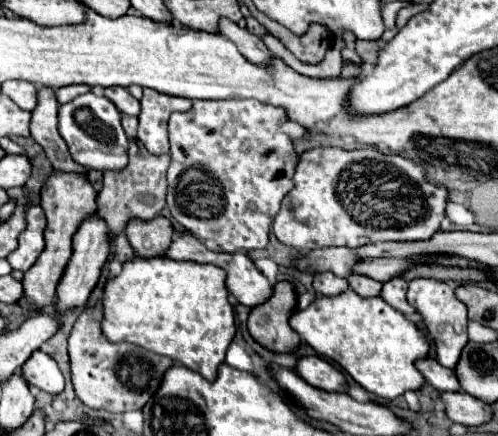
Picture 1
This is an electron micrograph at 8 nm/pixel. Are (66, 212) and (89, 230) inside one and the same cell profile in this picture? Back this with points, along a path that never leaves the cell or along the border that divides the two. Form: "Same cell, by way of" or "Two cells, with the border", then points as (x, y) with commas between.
Two cells, with the border (54, 302), (56, 300), (57, 284), (72, 256), (73, 236), (83, 223), (83, 220), (87, 216), (96, 213)

